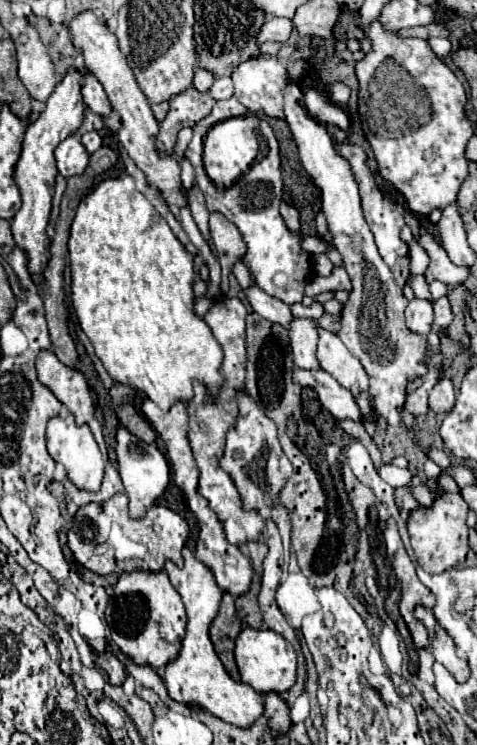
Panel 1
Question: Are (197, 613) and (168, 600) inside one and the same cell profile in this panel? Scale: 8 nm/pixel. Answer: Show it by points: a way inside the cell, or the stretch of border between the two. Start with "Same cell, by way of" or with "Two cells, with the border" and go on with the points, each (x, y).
Two cells, with the border (161, 671), (180, 654), (187, 627), (187, 615), (182, 598), (178, 591), (174, 589), (172, 583), (170, 583), (170, 578), (166, 570), (164, 570)

